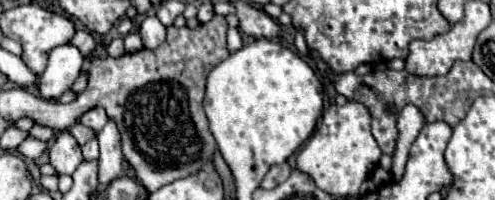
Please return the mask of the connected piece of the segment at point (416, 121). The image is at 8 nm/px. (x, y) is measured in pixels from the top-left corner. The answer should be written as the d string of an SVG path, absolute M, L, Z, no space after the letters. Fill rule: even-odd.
M405 105L401 109L401 113L397 117L399 137L397 137L397 145L395 145L395 153L393 153L393 167L391 167L391 175L395 179L399 179L403 175L403 167L409 157L409 147L415 141L415 137L419 135L423 123L425 123L425 117L415 105Z

